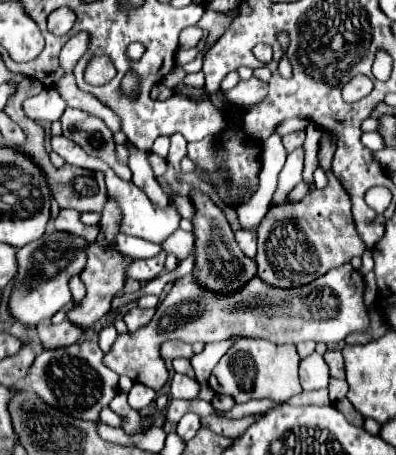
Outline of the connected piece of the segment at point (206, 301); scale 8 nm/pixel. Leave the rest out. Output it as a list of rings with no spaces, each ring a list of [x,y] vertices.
[[[350,263],[328,271],[318,281],[294,291],[274,291],[254,277],[242,291],[234,295],[214,295],[194,283],[192,275],[174,283],[172,291],[158,305],[152,321],[138,331],[128,331],[116,337],[110,351],[104,355],[104,365],[118,375],[130,377],[134,383],[152,387],[156,393],[168,383],[168,369],[160,357],[164,341],[224,341],[232,335],[262,337],[272,343],[338,343],[354,331],[366,331],[370,325],[364,305],[364,277]]]

